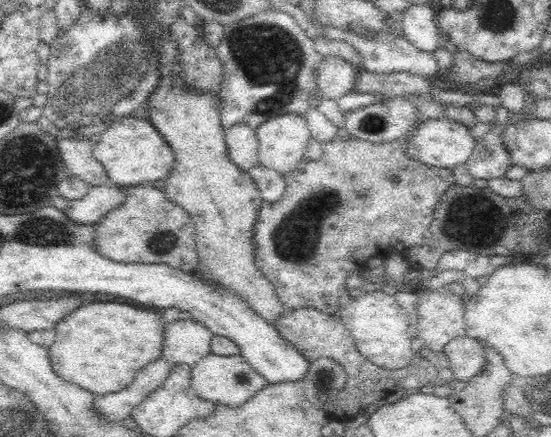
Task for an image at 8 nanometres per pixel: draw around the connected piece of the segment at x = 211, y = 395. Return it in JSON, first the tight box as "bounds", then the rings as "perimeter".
{"bounds":[191,353,267,409],"perimeter":[[[209,353],[191,372],[191,386],[194,393],[212,405],[225,405],[236,409],[253,398],[267,386],[264,376],[255,371],[241,355],[222,357]]]}

